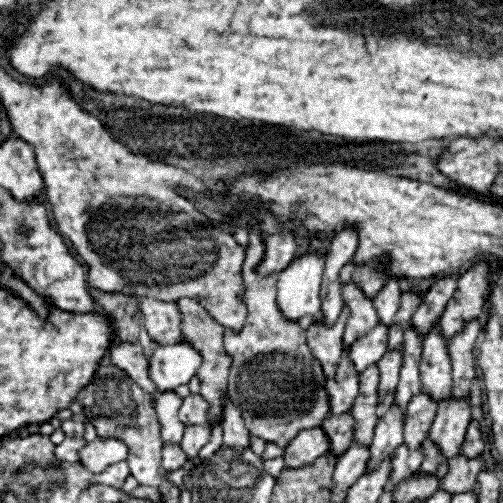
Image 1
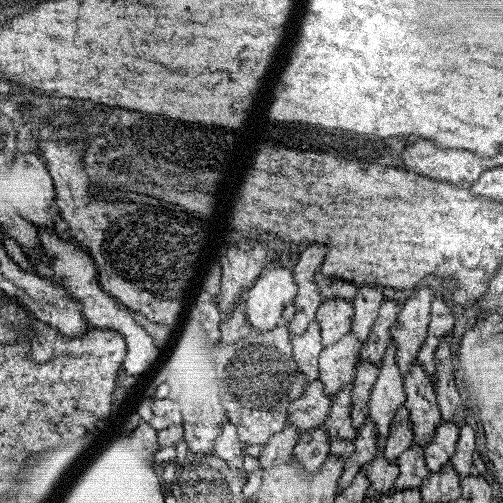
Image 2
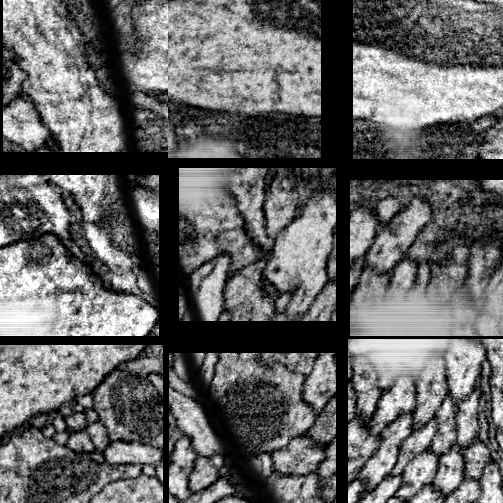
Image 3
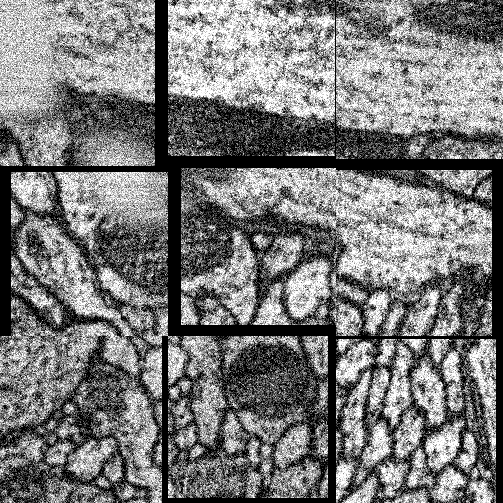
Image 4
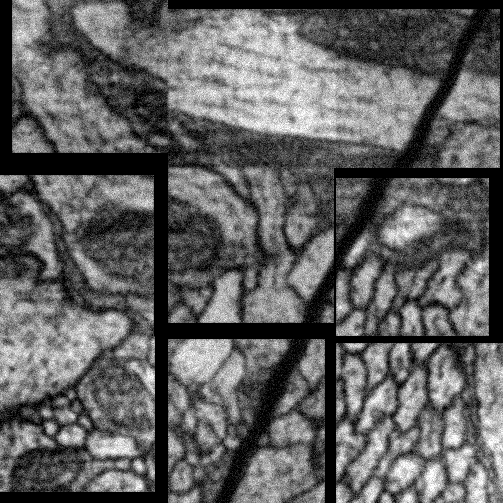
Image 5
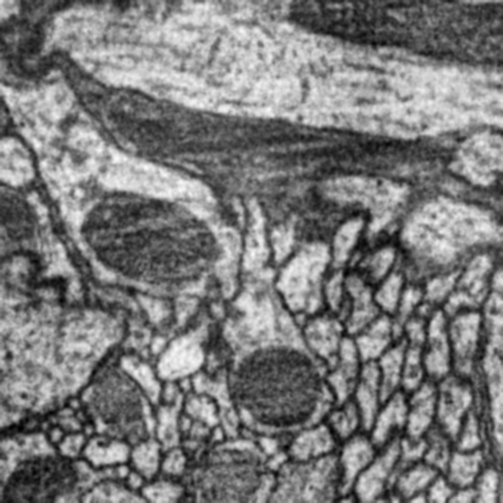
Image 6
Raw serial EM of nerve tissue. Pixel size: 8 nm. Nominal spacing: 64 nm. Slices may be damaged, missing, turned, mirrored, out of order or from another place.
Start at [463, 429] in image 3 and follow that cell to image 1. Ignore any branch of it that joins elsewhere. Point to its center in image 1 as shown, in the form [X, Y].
[474, 447]

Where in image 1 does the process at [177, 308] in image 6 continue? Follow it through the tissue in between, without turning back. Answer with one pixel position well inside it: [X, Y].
[202, 331]

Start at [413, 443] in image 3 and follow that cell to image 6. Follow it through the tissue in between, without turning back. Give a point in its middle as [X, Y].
[411, 454]

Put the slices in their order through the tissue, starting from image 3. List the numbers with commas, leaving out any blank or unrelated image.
3, 5, 6, 1, 4, 2

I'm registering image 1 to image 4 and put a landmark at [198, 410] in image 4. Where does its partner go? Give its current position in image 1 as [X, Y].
[206, 416]

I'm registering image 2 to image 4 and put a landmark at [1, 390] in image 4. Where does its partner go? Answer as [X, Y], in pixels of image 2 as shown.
[29, 402]

